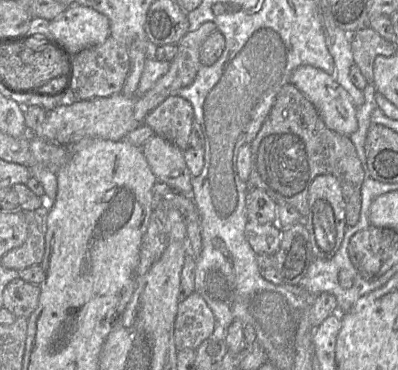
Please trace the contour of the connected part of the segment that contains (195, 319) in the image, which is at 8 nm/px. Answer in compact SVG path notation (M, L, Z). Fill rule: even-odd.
M193 292L178 304L174 340L178 350L197 349L215 329L216 318L204 298Z

